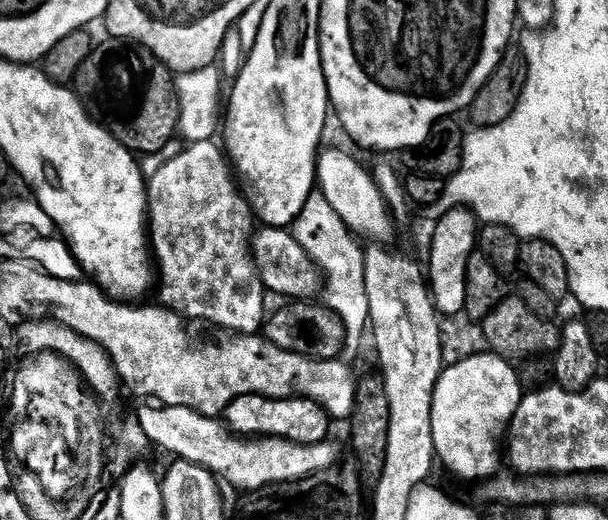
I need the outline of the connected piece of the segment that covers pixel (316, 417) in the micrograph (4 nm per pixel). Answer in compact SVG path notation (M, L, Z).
M242 395L224 408L222 421L235 436L277 437L278 440L294 444L314 445L329 440L330 418L320 405L304 397L263 397L262 395Z

